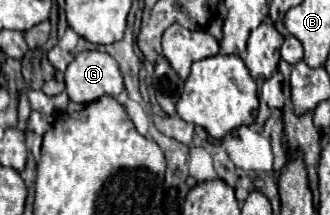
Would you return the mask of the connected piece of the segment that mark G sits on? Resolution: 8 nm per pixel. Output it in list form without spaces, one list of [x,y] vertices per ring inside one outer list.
[[[79,52],[65,70],[67,94],[77,104],[89,104],[109,94],[117,96],[123,86],[119,64],[107,52]]]

